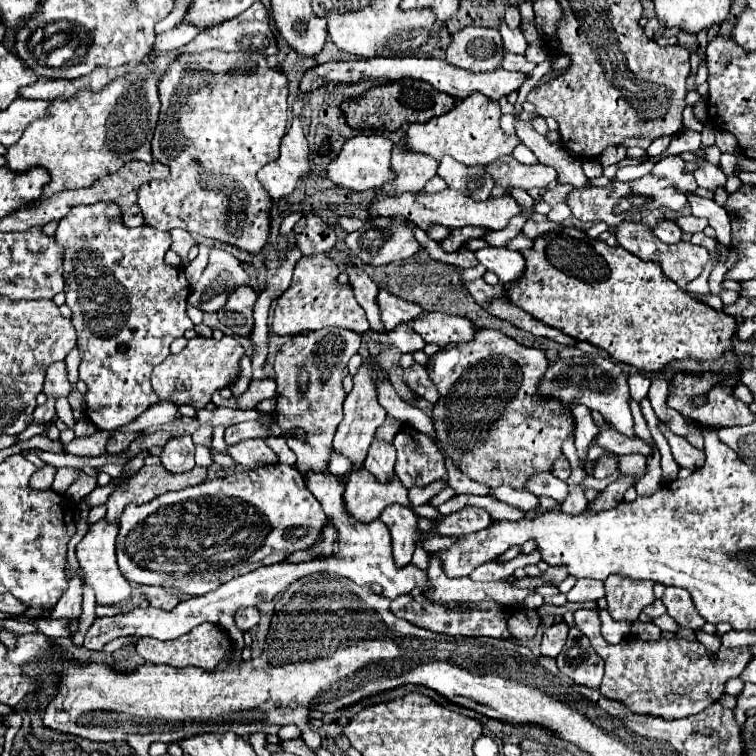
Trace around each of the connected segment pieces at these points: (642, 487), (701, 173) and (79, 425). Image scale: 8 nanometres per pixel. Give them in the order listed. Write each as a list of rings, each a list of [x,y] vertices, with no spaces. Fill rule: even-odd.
[[[655,447],[655,453],[651,453],[651,457],[647,457],[647,471],[645,475],[637,481],[635,489],[637,489],[637,495],[641,497],[649,497],[653,493],[657,493],[663,485],[663,471],[661,471],[661,455],[659,455],[659,449]]]
[[[703,163],[697,171],[695,171],[695,179],[697,179],[697,185],[699,187],[705,187],[709,191],[717,191],[719,187],[725,185],[727,181],[727,175],[717,167],[717,165],[711,165],[711,163]]]
[[[80,419],[76,422],[73,431],[76,437],[88,436],[97,431],[97,427],[88,419]]]

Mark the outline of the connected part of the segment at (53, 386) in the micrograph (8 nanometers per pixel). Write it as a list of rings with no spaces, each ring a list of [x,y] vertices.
[[[57,361],[57,363],[51,363],[47,373],[45,373],[45,383],[43,383],[43,393],[47,397],[69,397],[73,385],[71,381],[67,379],[67,367],[63,361]]]

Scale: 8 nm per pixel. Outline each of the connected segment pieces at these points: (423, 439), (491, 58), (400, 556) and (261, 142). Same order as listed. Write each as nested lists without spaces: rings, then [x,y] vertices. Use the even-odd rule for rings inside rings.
[[[403,425],[393,439],[397,449],[395,473],[399,481],[409,487],[425,487],[433,481],[445,479],[445,459],[433,439],[411,425]]]
[[[465,27],[457,31],[445,51],[445,61],[471,73],[495,71],[501,67],[505,49],[499,29]]]
[[[389,505],[381,513],[379,519],[391,531],[395,565],[397,567],[407,565],[411,561],[411,557],[413,557],[415,543],[421,537],[419,529],[415,529],[415,525],[419,525],[419,515],[413,509],[405,509],[403,505]]]
[[[205,51],[199,55],[181,55],[165,73],[165,77],[159,83],[159,97],[161,97],[161,111],[159,111],[159,121],[155,127],[155,137],[153,137],[153,159],[159,163],[167,163],[171,167],[171,177],[167,177],[165,181],[149,181],[145,185],[139,187],[139,207],[143,211],[145,223],[161,229],[161,231],[169,231],[173,227],[185,229],[189,233],[197,233],[203,237],[211,237],[217,239],[221,243],[231,243],[243,251],[249,253],[257,253],[266,245],[269,235],[269,209],[271,209],[271,197],[267,195],[267,191],[261,187],[261,183],[257,181],[257,171],[267,165],[269,161],[279,157],[279,143],[281,137],[285,135],[285,123],[287,123],[287,89],[289,81],[287,77],[277,69],[277,67],[269,67],[265,63],[263,57],[251,55],[251,53],[225,53],[225,51]]]

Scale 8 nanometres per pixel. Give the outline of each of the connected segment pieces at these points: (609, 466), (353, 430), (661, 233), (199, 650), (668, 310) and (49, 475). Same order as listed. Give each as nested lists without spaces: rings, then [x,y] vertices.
[[[605,455],[605,457],[597,459],[597,467],[593,471],[593,477],[605,479],[605,477],[611,477],[615,471],[617,471],[617,459],[613,455]]]
[[[369,355],[363,365],[359,367],[359,371],[355,373],[353,381],[353,389],[351,393],[347,395],[345,399],[345,405],[343,405],[343,411],[345,411],[345,417],[343,421],[339,423],[337,431],[335,431],[335,441],[333,441],[333,447],[337,453],[345,455],[349,461],[351,461],[351,471],[359,471],[359,467],[363,467],[363,461],[365,461],[365,455],[367,455],[367,449],[369,445],[373,443],[373,435],[377,431],[377,427],[383,425],[383,421],[387,419],[387,411],[379,405],[377,401],[377,383],[381,379],[387,379],[389,373],[377,363],[377,359],[373,355]]]
[[[661,219],[661,221],[657,221],[657,227],[653,229],[653,233],[655,233],[655,237],[659,239],[659,241],[663,241],[663,243],[677,243],[679,239],[681,239],[681,229],[673,223],[673,221],[669,221],[669,219]]]
[[[197,625],[195,629],[191,629],[191,633],[175,639],[175,641],[159,641],[159,639],[151,639],[151,637],[141,637],[135,643],[137,653],[151,661],[151,663],[165,663],[165,665],[173,665],[173,667],[187,667],[187,665],[197,665],[201,669],[215,669],[215,665],[219,665],[219,661],[223,661],[225,657],[225,649],[227,653],[233,649],[231,639],[227,637],[225,631],[221,631],[217,625]]]
[[[565,227],[561,231],[545,233],[535,239],[531,249],[521,253],[527,261],[525,275],[515,283],[505,285],[509,299],[535,319],[557,327],[579,341],[589,341],[617,361],[639,371],[661,371],[673,361],[683,359],[715,363],[737,341],[737,321],[731,315],[695,301],[687,291],[679,289],[669,277],[663,275],[659,263],[641,261],[621,247],[611,247],[603,241],[587,237],[585,231]]]
[[[45,465],[45,467],[37,469],[31,477],[31,489],[51,489],[55,473],[57,473],[57,469],[53,465]]]

